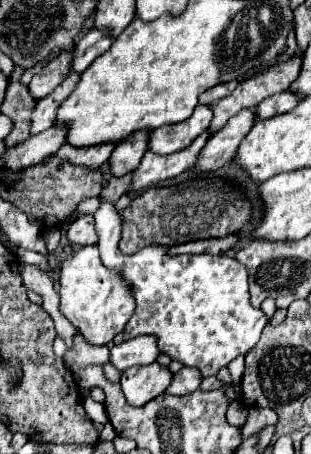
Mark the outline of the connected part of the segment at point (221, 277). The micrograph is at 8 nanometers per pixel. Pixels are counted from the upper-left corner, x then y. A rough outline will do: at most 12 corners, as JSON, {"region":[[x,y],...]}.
{"region":[[111,202],[97,248],[131,286],[141,334],[203,378],[247,354],[267,316],[221,254],[119,250]]}

